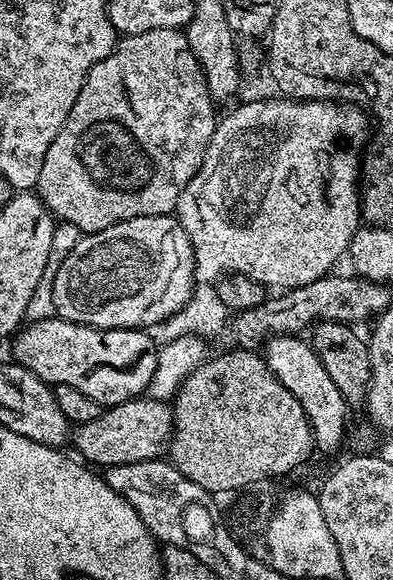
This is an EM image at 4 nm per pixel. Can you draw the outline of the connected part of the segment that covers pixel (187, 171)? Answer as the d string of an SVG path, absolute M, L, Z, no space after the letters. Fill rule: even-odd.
M147 29L147 33L138 35L126 35L114 47L113 52L99 65L91 69L89 76L85 78L83 89L71 105L71 113L59 129L55 141L45 154L43 169L39 169L39 181L35 193L45 202L47 209L60 222L75 225L83 233L102 231L111 225L119 225L123 221L131 221L135 217L151 217L152 215L173 215L177 210L177 202L183 193L183 189L195 177L199 165L203 165L203 157L207 153L207 145L215 133L219 122L219 111L216 111L215 101L207 89L207 81L195 53L191 53L191 45L187 41L184 30L181 29Z

